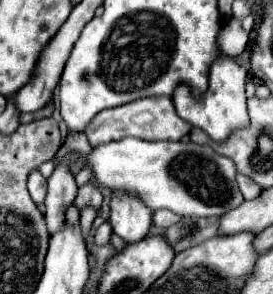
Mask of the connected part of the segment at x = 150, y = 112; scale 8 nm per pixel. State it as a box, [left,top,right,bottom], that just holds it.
[85,98,191,146]

